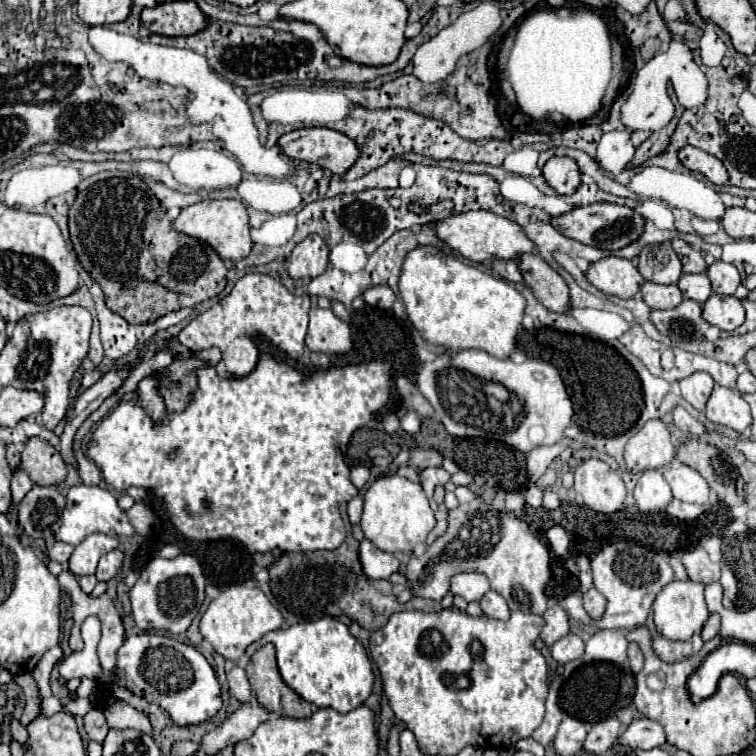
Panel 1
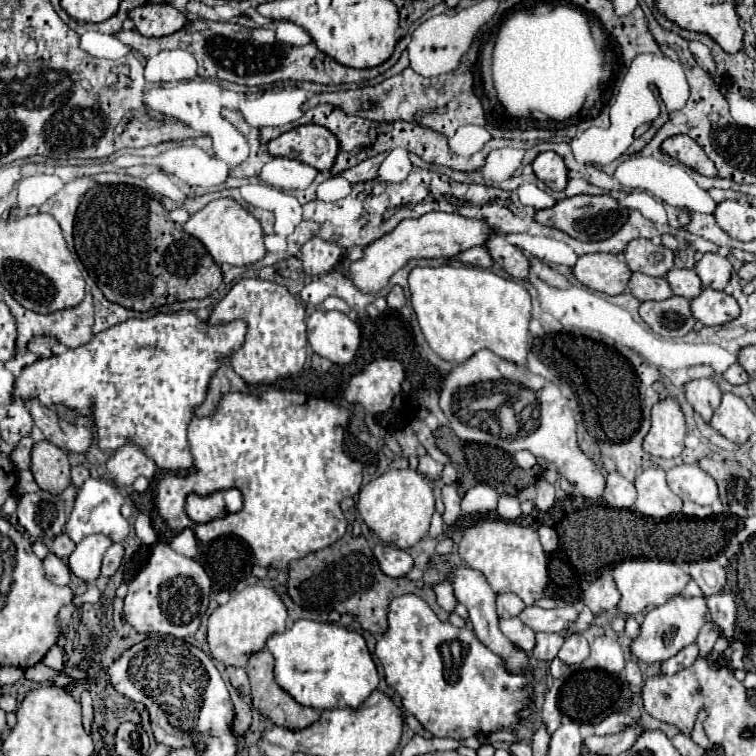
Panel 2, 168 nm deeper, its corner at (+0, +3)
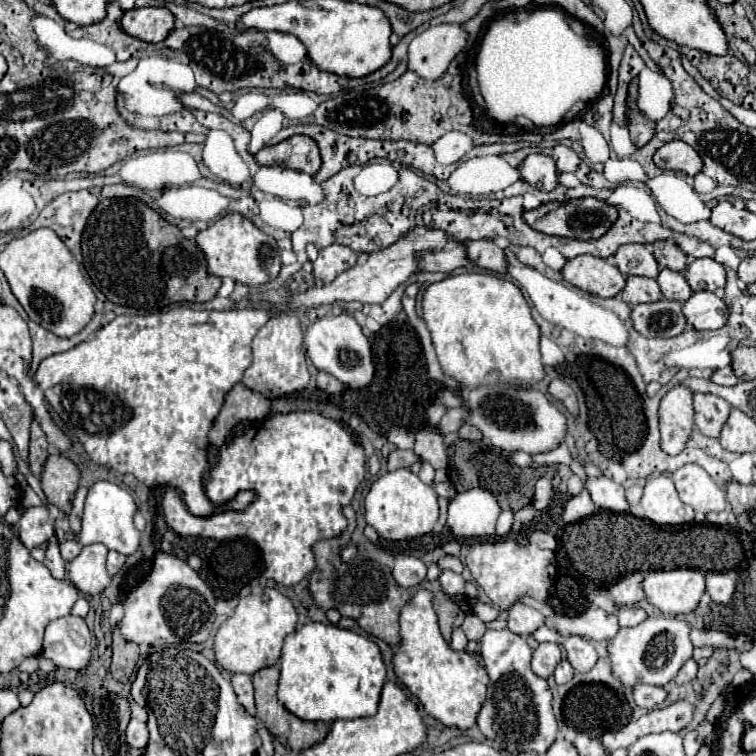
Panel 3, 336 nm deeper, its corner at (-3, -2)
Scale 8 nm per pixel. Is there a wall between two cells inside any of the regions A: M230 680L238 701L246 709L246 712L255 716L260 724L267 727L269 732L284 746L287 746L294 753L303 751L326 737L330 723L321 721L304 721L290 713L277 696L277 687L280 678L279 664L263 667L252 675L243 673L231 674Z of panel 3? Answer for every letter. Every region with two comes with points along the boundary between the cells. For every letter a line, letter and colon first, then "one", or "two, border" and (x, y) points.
A: two, border (251, 675), (254, 695), (255, 715)

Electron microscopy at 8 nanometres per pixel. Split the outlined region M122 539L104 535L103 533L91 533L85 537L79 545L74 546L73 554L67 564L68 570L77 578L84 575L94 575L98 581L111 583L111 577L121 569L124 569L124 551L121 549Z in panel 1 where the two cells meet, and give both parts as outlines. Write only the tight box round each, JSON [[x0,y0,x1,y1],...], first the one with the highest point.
[[67,533,122,578],[94,547,124,583]]

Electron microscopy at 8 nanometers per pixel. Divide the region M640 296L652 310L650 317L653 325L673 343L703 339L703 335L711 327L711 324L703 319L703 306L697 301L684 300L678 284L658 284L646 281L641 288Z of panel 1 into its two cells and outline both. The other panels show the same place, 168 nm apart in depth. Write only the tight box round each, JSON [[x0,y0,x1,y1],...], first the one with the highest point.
[[640,281,684,310],[650,300,711,343]]

